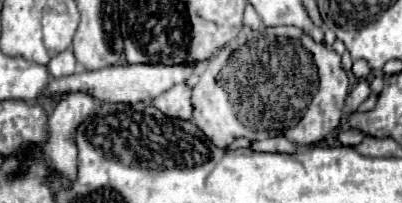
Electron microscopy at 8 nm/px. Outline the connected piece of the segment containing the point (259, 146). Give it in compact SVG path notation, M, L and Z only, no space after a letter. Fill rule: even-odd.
M275 136L275 138L265 138L265 140L255 140L255 142L251 142L251 150L255 150L255 152L293 154L297 148L295 148L295 144L289 142L285 136Z

